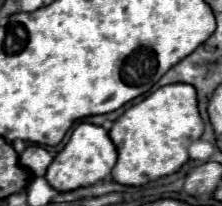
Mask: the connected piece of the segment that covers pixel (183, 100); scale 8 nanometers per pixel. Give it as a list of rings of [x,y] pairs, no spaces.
[[[171,83],[159,87],[139,103],[131,105],[111,127],[109,135],[119,151],[111,177],[123,185],[147,185],[163,175],[179,171],[189,159],[187,147],[203,133],[203,121],[197,111],[195,87],[189,83]]]

